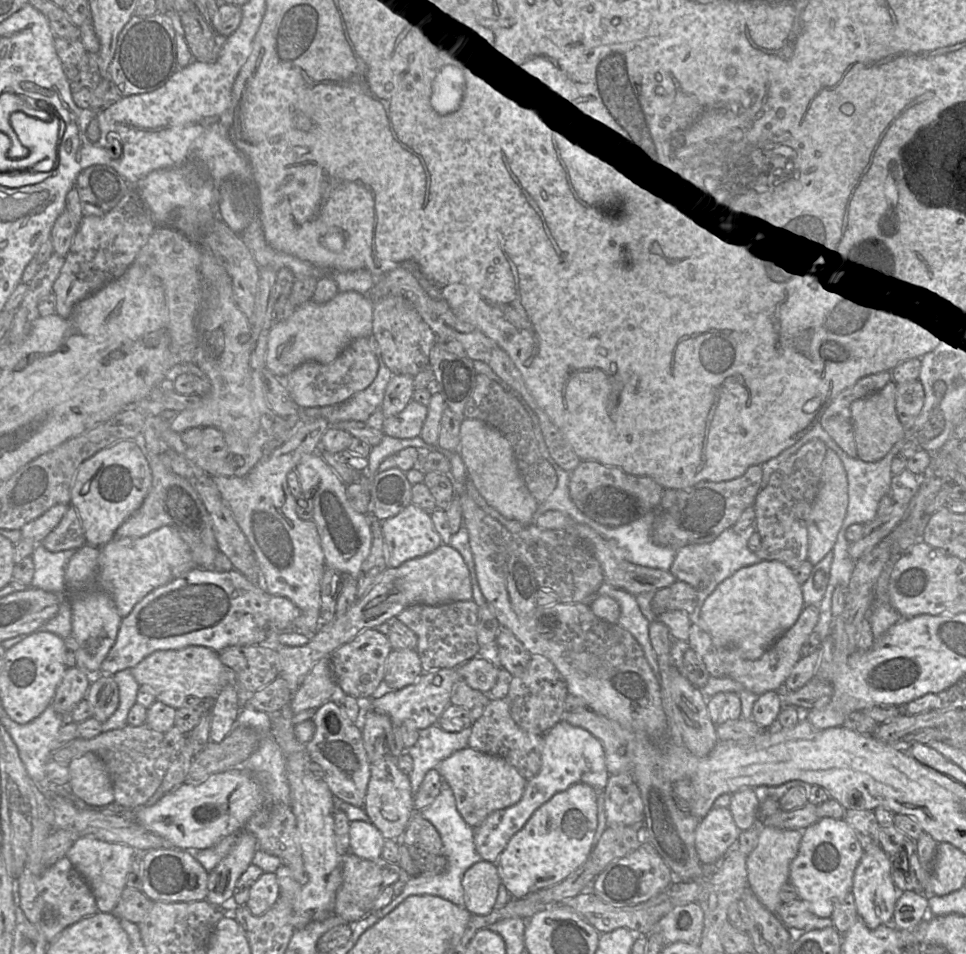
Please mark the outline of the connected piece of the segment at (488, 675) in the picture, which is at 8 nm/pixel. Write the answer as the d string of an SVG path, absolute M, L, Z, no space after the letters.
M476 656L457 667L461 679L471 688L489 693L497 681L500 667Z

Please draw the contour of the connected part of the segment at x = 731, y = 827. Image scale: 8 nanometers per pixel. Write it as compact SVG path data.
M728 807L713 808L699 821L695 833L700 863L707 865L720 861L735 844L741 832Z

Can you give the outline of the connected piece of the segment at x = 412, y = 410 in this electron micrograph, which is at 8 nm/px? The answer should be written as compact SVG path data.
M411 401L401 412L384 421L385 436L410 439L418 437L426 420L428 407Z

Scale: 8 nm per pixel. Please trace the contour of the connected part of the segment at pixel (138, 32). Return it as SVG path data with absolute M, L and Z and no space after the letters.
M157 12L146 17L133 17L118 35L108 77L123 97L148 93L163 86L180 68L177 62L176 30L171 15Z

